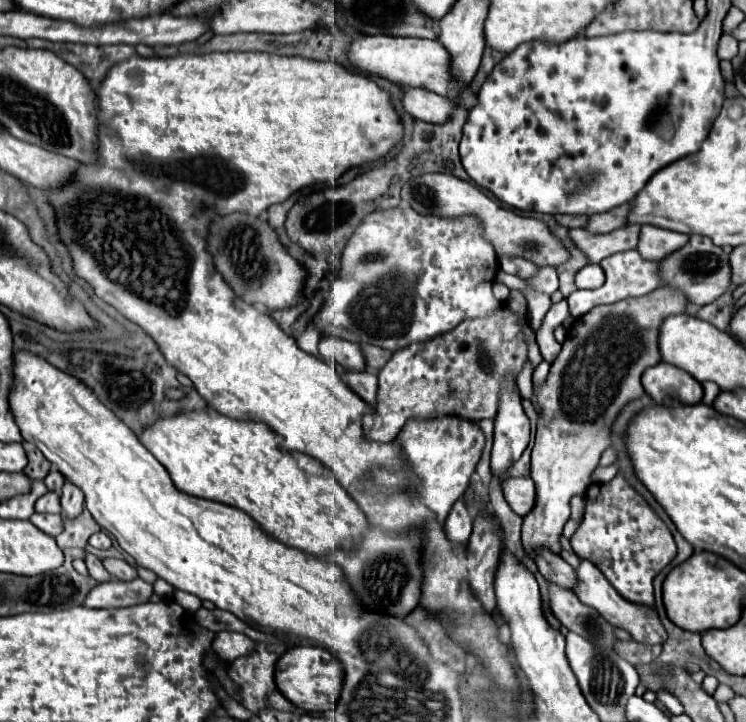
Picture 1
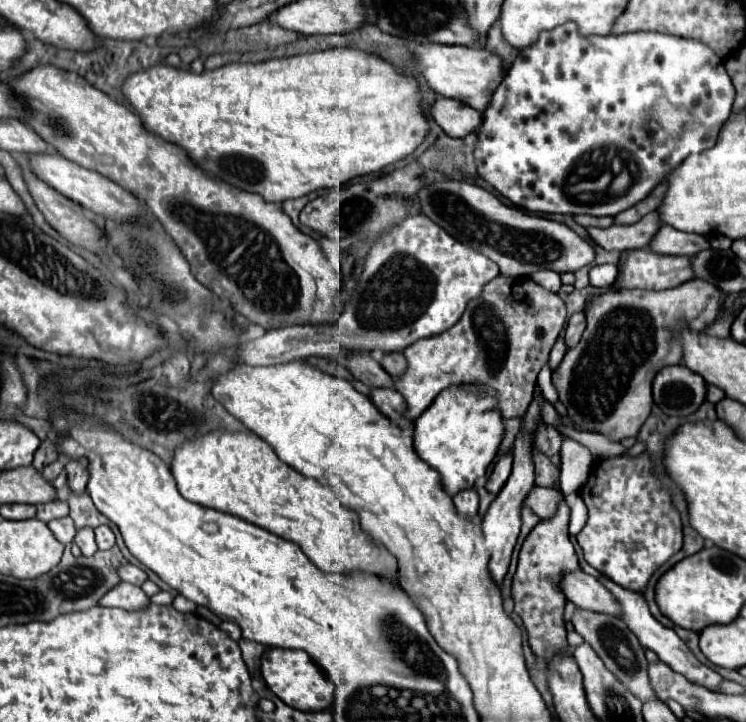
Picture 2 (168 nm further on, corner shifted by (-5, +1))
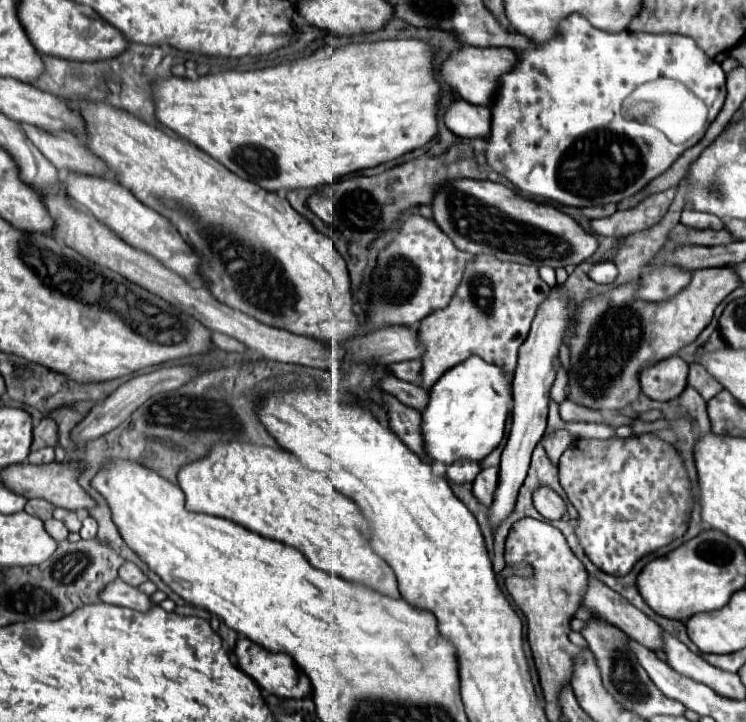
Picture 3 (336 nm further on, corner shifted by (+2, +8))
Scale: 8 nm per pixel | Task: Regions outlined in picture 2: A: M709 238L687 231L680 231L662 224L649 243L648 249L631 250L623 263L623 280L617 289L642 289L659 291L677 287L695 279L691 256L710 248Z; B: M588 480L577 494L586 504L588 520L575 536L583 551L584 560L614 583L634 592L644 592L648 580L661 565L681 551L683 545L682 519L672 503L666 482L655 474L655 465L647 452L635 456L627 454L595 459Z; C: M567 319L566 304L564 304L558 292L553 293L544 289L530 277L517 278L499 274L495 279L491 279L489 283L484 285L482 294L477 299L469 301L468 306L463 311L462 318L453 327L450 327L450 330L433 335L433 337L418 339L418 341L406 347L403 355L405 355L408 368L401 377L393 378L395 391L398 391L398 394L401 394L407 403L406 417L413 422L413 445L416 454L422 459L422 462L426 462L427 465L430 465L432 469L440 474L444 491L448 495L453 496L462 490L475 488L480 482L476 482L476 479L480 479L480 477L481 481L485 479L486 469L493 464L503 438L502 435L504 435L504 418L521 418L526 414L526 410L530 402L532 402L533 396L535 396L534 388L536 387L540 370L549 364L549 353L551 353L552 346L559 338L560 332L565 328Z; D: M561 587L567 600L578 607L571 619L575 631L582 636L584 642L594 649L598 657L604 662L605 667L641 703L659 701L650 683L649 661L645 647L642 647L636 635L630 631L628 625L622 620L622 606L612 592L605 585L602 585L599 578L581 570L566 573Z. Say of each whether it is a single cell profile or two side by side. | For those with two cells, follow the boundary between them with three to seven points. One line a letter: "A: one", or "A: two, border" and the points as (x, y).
A: two, border (648, 249), (664, 254), (687, 254), (690, 256)
B: one
C: two, border (503, 418), (497, 409), (493, 389), (486, 385), (462, 383), (443, 389), (412, 421)
D: two, border (578, 608), (586, 608), (620, 618)

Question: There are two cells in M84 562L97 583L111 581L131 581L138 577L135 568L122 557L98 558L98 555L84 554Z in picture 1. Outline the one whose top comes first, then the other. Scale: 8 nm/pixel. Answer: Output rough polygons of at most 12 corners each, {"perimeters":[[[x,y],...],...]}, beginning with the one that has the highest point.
{"perimeters":[[[84,554],[84,562],[97,583],[119,581],[98,555]],[[122,557],[102,559],[105,569],[131,581],[138,577],[135,568]]]}

